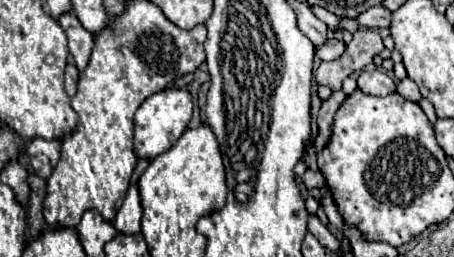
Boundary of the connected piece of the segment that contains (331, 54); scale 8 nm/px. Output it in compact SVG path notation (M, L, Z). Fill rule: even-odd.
M330 38L322 46L316 46L314 50L316 50L316 56L320 60L338 60L342 56L342 52L344 52L344 42Z

